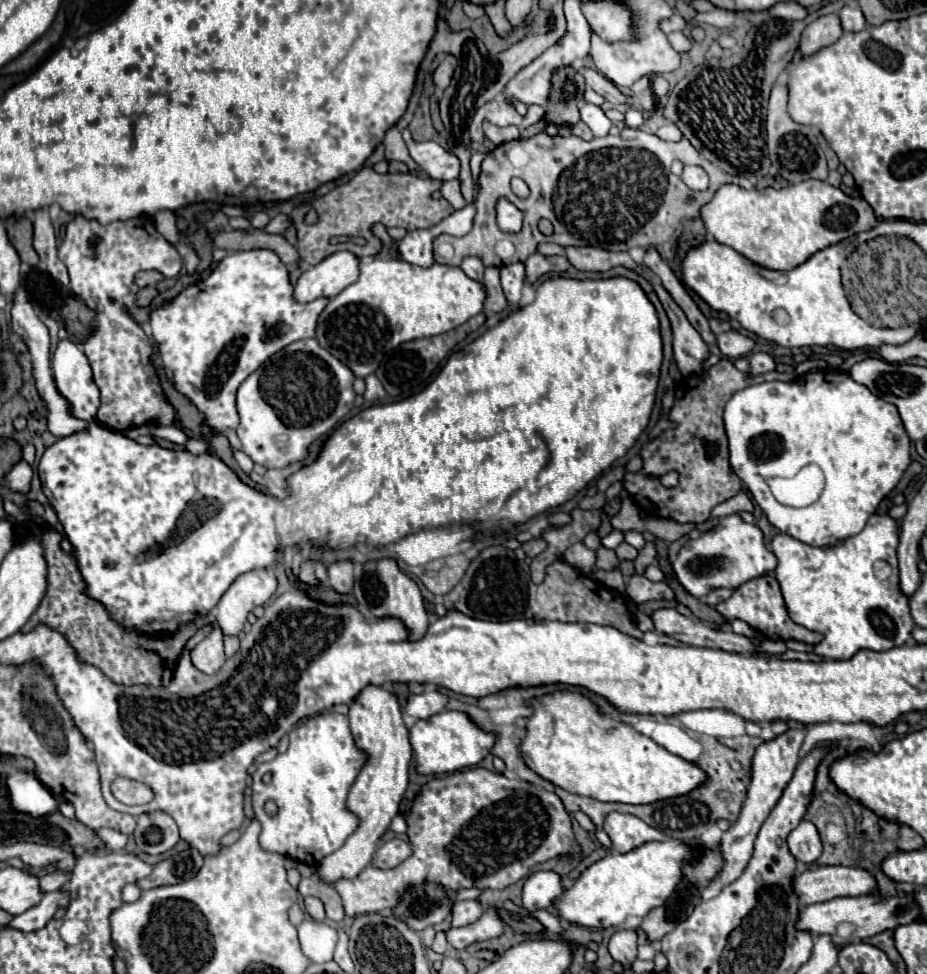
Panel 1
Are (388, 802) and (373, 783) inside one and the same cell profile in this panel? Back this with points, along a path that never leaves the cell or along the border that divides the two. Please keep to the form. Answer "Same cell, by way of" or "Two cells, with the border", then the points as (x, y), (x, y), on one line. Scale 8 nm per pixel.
Same cell, by way of (380, 795)

